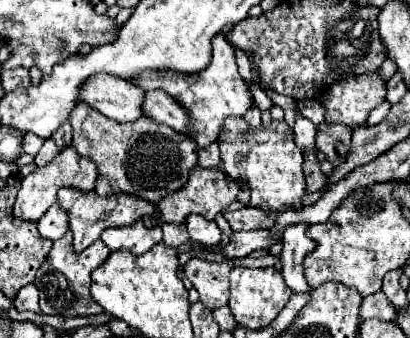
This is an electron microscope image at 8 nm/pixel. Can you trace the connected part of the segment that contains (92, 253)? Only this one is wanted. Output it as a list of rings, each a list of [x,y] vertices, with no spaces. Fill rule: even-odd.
[[[64,233],[58,241],[54,241],[46,261],[38,269],[38,277],[34,285],[40,289],[40,309],[46,315],[62,315],[62,317],[84,317],[84,315],[98,315],[102,307],[92,301],[90,297],[90,273],[100,267],[110,255],[110,249],[98,239],[94,245],[84,249],[82,253],[74,253],[68,245],[68,233]]]

